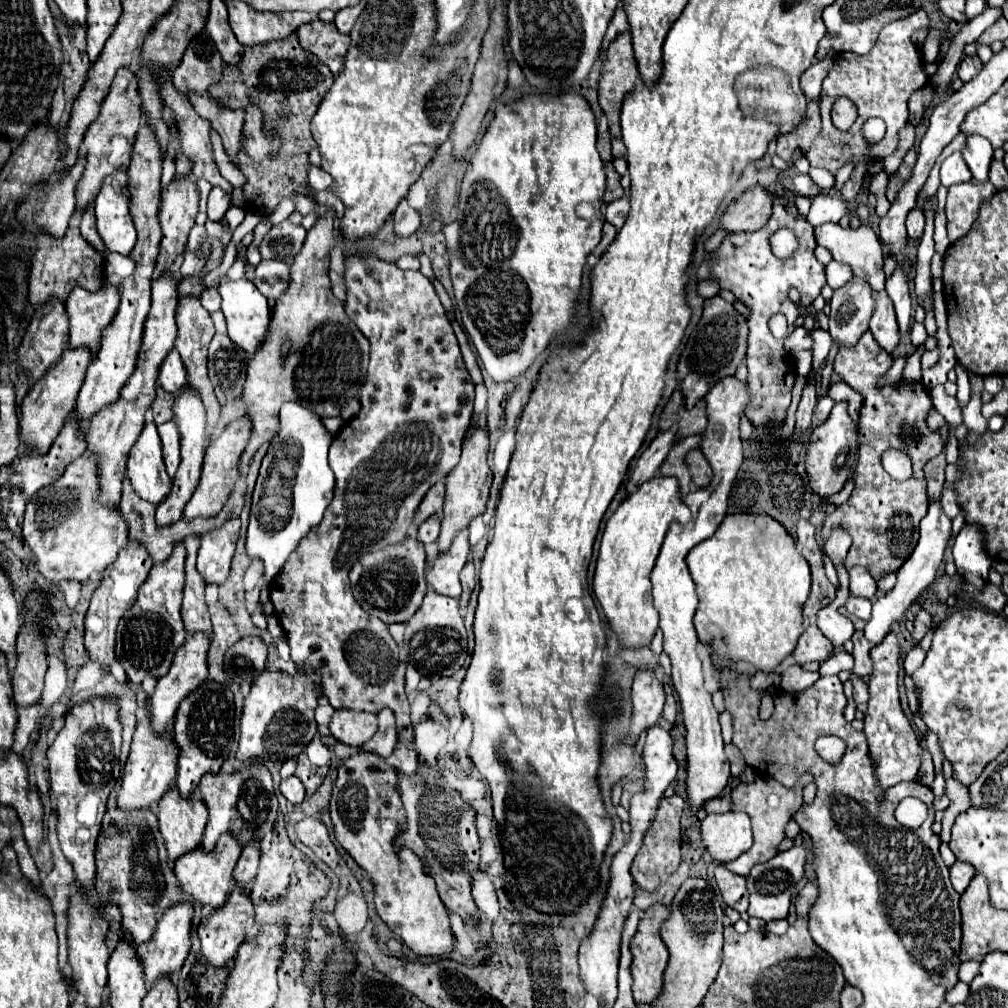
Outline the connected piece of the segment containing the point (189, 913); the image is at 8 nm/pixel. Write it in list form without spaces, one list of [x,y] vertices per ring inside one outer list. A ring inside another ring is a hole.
[[[183,902],[183,904],[175,904],[175,906],[169,906],[161,920],[157,922],[157,928],[151,936],[149,942],[143,942],[137,952],[143,960],[143,966],[145,966],[145,980],[147,980],[147,986],[151,986],[155,980],[159,980],[161,976],[171,976],[173,972],[181,970],[187,954],[189,954],[189,948],[191,948],[191,938],[189,938],[189,932],[191,932],[191,918],[193,918],[193,906],[189,902]]]

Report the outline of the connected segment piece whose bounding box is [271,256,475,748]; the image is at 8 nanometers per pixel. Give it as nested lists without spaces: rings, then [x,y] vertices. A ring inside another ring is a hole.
[[[345,256],[345,286],[347,286],[347,298],[345,298],[345,312],[351,318],[351,322],[363,332],[363,336],[369,340],[371,344],[371,360],[369,360],[369,368],[367,368],[367,376],[365,376],[365,384],[359,390],[359,402],[361,402],[361,410],[355,418],[351,418],[345,428],[339,430],[337,440],[339,444],[331,444],[329,448],[329,466],[337,478],[335,484],[335,496],[331,500],[331,504],[325,510],[323,520],[299,542],[299,546],[293,550],[293,554],[289,556],[289,560],[285,562],[283,570],[275,576],[273,588],[271,588],[271,602],[275,608],[275,616],[279,618],[281,628],[285,630],[287,638],[289,638],[289,646],[291,646],[291,660],[297,666],[305,666],[305,668],[317,668],[321,672],[321,692],[329,698],[333,708],[349,708],[349,710],[361,710],[361,712],[371,712],[377,714],[381,708],[391,708],[396,717],[398,744],[403,744],[405,747],[413,744],[413,726],[411,726],[411,718],[409,718],[409,702],[407,702],[407,694],[405,694],[405,682],[403,682],[403,672],[405,672],[405,664],[399,662],[399,648],[395,644],[395,640],[391,638],[387,626],[381,620],[369,620],[369,614],[363,612],[363,608],[353,600],[353,594],[349,594],[349,568],[353,564],[353,560],[357,560],[359,556],[363,556],[365,552],[373,550],[373,548],[385,548],[385,544],[395,544],[397,540],[403,540],[407,536],[407,528],[413,520],[413,512],[417,510],[417,506],[421,504],[423,496],[427,494],[427,490],[437,484],[439,480],[445,480],[445,476],[449,474],[449,470],[453,470],[453,466],[459,462],[459,454],[461,454],[461,444],[465,438],[465,432],[471,424],[471,416],[473,416],[473,382],[471,376],[463,364],[461,358],[461,350],[457,344],[457,338],[453,334],[453,328],[447,320],[445,308],[439,302],[439,296],[433,288],[433,284],[429,282],[429,278],[425,278],[421,272],[415,270],[401,270],[391,262],[379,260],[375,256]]]

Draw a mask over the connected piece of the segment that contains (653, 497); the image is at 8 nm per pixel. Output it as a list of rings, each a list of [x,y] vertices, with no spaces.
[[[661,476],[641,484],[607,520],[593,578],[593,592],[623,648],[635,650],[649,646],[657,630],[659,618],[653,608],[649,572],[653,570],[657,552],[673,520],[685,524],[689,520],[689,508],[685,508],[681,500],[677,480]]]

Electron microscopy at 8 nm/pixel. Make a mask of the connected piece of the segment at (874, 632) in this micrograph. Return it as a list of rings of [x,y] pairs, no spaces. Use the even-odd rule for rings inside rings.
[[[931,502],[929,504],[929,512],[927,516],[921,520],[921,526],[919,526],[919,542],[913,550],[913,554],[905,560],[905,564],[897,570],[897,584],[883,596],[879,598],[875,604],[873,604],[873,616],[871,620],[867,622],[865,626],[865,636],[873,642],[873,644],[879,644],[883,640],[883,636],[889,632],[891,624],[893,622],[901,622],[903,620],[903,614],[905,610],[917,600],[921,598],[923,590],[937,578],[937,572],[939,572],[939,566],[943,562],[943,554],[945,554],[945,548],[947,548],[947,540],[949,540],[949,528],[951,528],[951,520],[943,514],[941,510],[941,504],[939,502]]]

